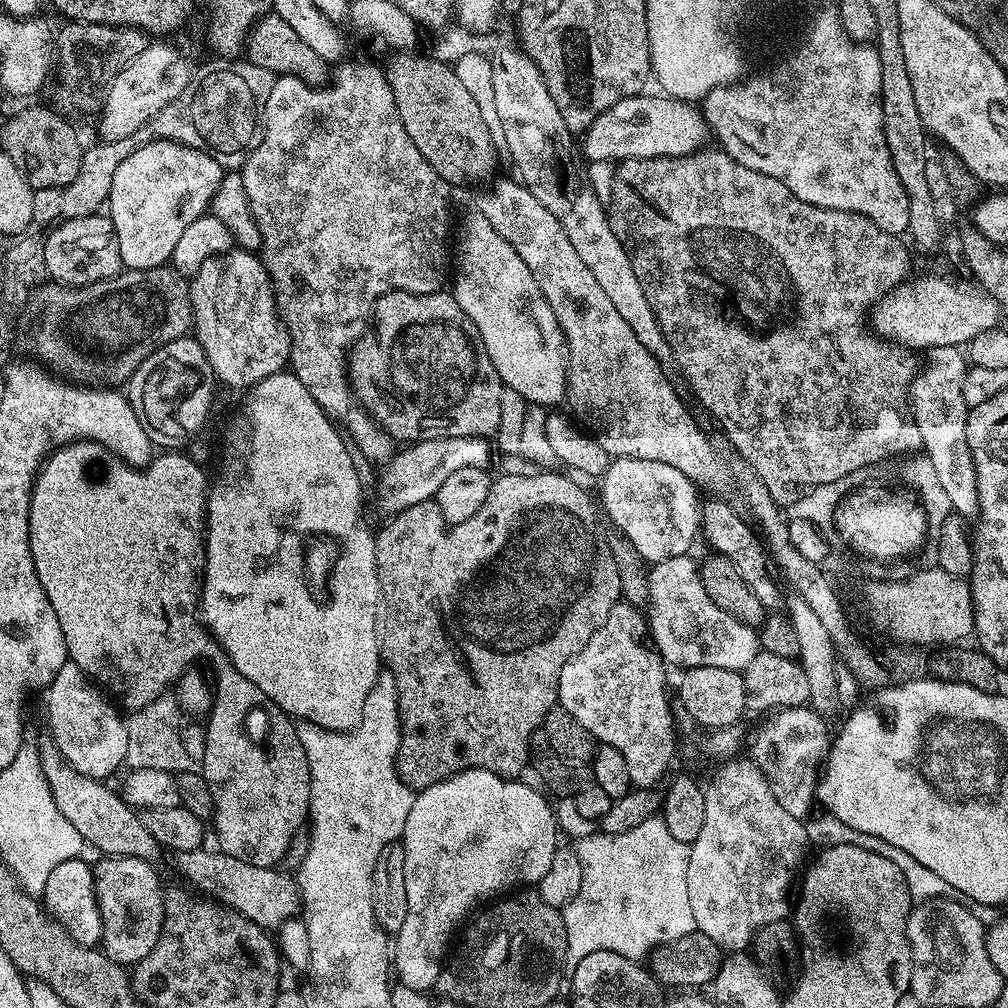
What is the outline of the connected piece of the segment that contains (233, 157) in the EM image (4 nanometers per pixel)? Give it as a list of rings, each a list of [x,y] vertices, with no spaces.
[[[214,58],[218,60],[212,60],[209,64],[204,64],[201,68],[197,67],[192,74],[191,82],[186,86],[186,90],[182,90],[182,94],[178,94],[178,98],[174,98],[174,102],[170,102],[170,106],[166,106],[156,117],[148,123],[142,130],[138,130],[138,134],[130,134],[130,138],[118,138],[117,140],[100,140],[96,142],[93,148],[90,146],[84,148],[84,157],[80,163],[80,169],[78,170],[78,178],[74,178],[74,182],[70,182],[66,186],[61,188],[37,188],[32,193],[34,198],[34,212],[36,213],[36,220],[52,220],[55,225],[64,223],[65,220],[73,220],[74,218],[86,218],[87,216],[95,216],[101,211],[108,203],[108,195],[112,189],[112,183],[114,182],[114,170],[118,170],[118,166],[121,162],[126,162],[126,158],[130,158],[130,154],[134,154],[134,150],[138,150],[143,147],[144,144],[149,144],[152,141],[172,141],[176,145],[180,145],[186,148],[193,148],[199,152],[205,152],[210,154],[210,158],[214,158],[218,161],[221,168],[225,170],[239,170],[244,167],[246,158],[251,154],[257,146],[260,145],[260,137],[262,135],[262,117],[264,114],[264,107],[266,106],[266,98],[270,98],[270,90],[274,90],[274,82],[277,75],[270,70],[262,69],[260,66],[252,65],[247,59],[240,58],[240,60],[220,60],[224,58]]]

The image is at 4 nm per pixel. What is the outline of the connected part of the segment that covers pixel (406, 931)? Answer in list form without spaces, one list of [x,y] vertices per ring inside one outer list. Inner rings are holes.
[[[467,768],[465,772],[455,772],[454,775],[448,776],[442,782],[438,782],[429,788],[419,789],[415,793],[410,806],[410,818],[406,818],[406,826],[404,827],[404,835],[402,837],[402,843],[406,850],[406,923],[402,925],[402,930],[395,933],[394,936],[394,976],[399,983],[405,984],[410,990],[428,992],[435,989],[441,967],[450,952],[448,943],[451,942],[452,935],[456,932],[456,927],[458,927],[458,932],[461,925],[465,923],[464,915],[471,908],[477,907],[476,909],[479,909],[485,902],[491,901],[509,890],[516,890],[521,886],[539,885],[542,874],[546,874],[546,870],[550,870],[550,862],[554,859],[554,854],[558,847],[558,841],[556,841],[556,816],[552,813],[551,806],[548,805],[549,797],[539,787],[536,787],[537,789],[531,788],[530,785],[523,784],[522,781],[523,779],[520,778],[499,776],[490,770]]]

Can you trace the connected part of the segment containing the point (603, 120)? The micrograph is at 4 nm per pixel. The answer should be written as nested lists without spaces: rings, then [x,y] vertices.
[[[641,94],[622,98],[622,102],[614,102],[610,110],[598,114],[594,122],[583,133],[585,161],[610,160],[619,162],[621,160],[645,160],[646,158],[658,158],[659,156],[685,156],[705,147],[704,139],[709,139],[710,133],[699,111],[696,112],[691,103],[674,100],[671,96],[655,94],[648,96]]]

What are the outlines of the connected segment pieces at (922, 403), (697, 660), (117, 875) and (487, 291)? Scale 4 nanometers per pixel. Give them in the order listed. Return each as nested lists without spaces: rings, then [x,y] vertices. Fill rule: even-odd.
[[[938,346],[927,353],[928,366],[923,367],[922,374],[917,375],[912,384],[910,393],[910,419],[916,425],[918,444],[923,455],[930,458],[934,464],[935,473],[946,490],[946,498],[951,511],[965,518],[976,518],[980,515],[980,498],[978,496],[978,478],[976,466],[970,452],[970,442],[966,440],[966,422],[968,421],[969,407],[964,397],[964,379],[968,373],[969,361],[964,361],[963,351],[954,346]]]
[[[691,555],[666,558],[666,562],[651,565],[649,598],[651,600],[650,640],[665,665],[677,664],[677,669],[698,666],[718,666],[722,670],[743,673],[756,653],[761,651],[758,632],[753,625],[738,622],[726,610],[718,610],[710,602],[710,594],[702,586],[700,569]]]
[[[109,856],[101,859],[101,864],[95,865],[96,897],[100,906],[102,918],[102,951],[104,955],[115,962],[125,966],[135,966],[154,946],[158,946],[158,938],[162,934],[164,925],[164,893],[165,885],[160,885],[160,876],[151,867],[147,860],[139,860],[133,856]]]
[[[472,214],[460,240],[460,249],[454,252],[456,285],[451,285],[450,291],[466,318],[478,326],[486,354],[490,354],[504,387],[522,394],[532,406],[563,405],[568,390],[568,344],[550,302],[530,274],[530,266],[482,215]]]

